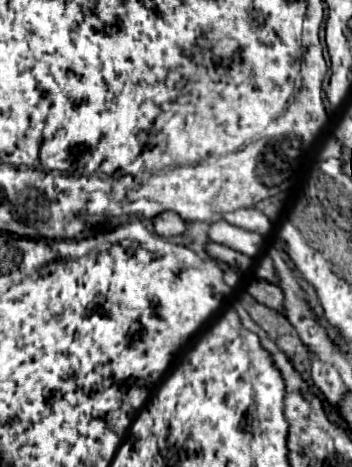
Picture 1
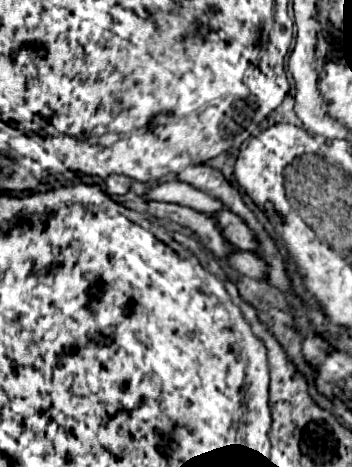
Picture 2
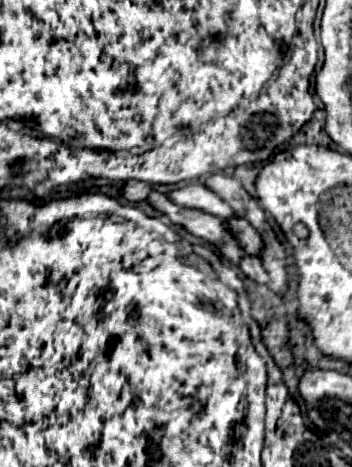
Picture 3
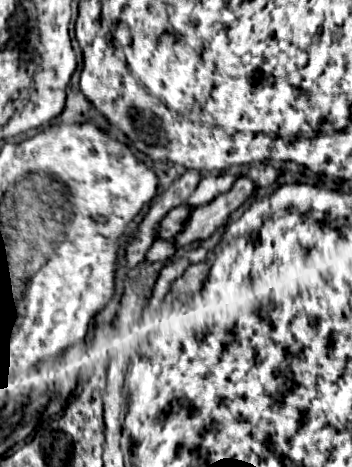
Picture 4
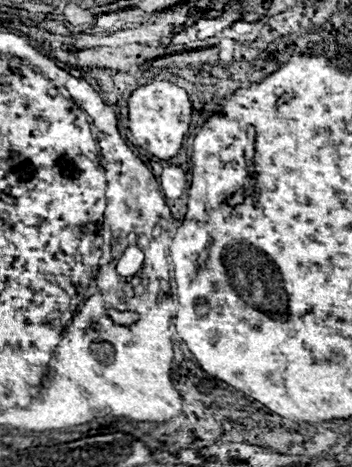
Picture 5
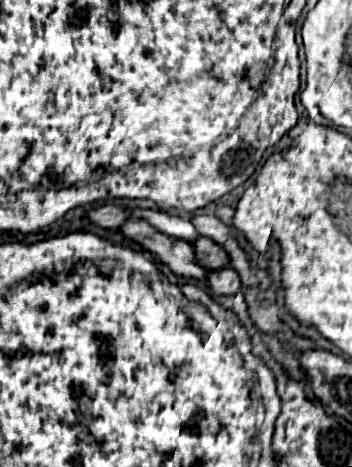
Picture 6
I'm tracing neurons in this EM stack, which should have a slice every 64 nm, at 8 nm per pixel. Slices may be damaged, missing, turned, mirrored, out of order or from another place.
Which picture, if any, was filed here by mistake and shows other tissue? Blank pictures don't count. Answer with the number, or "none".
5

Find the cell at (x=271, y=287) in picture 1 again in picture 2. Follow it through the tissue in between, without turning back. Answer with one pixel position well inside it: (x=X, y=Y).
(x=245, y=263)

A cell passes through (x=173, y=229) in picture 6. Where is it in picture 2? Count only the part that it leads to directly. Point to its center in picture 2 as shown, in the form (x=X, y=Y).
(x=172, y=192)

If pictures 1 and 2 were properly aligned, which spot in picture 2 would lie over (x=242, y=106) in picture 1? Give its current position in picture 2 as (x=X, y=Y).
(x=216, y=67)

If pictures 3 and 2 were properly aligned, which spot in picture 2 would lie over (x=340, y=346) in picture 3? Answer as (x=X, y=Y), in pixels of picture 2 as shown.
(x=338, y=324)

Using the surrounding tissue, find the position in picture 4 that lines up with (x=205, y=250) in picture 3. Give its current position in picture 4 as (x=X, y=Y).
(x=193, y=248)

